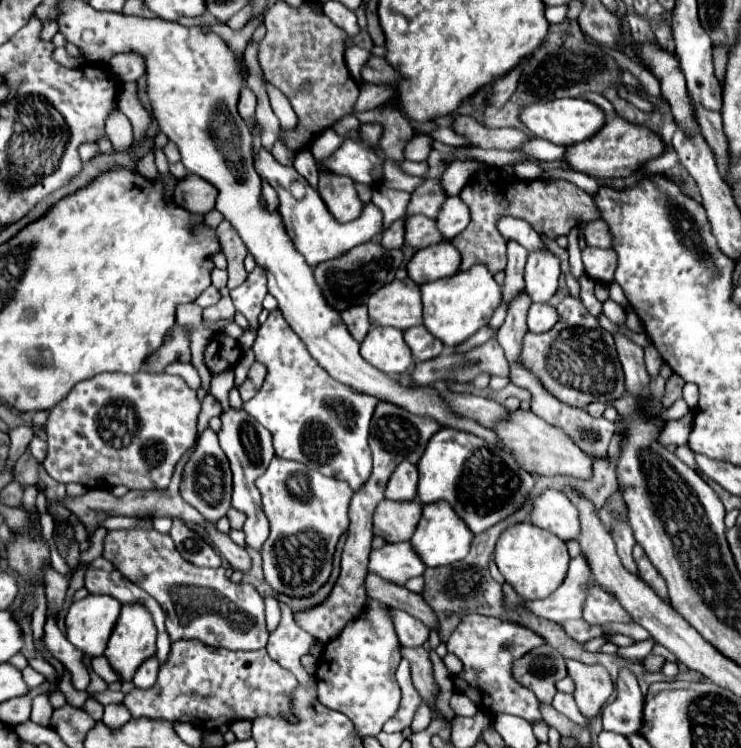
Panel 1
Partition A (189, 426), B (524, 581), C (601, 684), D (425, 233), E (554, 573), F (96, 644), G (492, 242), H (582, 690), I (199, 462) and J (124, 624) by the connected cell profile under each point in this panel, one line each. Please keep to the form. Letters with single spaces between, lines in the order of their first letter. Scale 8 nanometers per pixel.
A
B E
C H
D
F
G
I
J

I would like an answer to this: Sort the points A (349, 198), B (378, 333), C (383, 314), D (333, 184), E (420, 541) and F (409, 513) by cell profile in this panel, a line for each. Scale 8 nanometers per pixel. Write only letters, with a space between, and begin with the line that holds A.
A D
B
C
E
F

